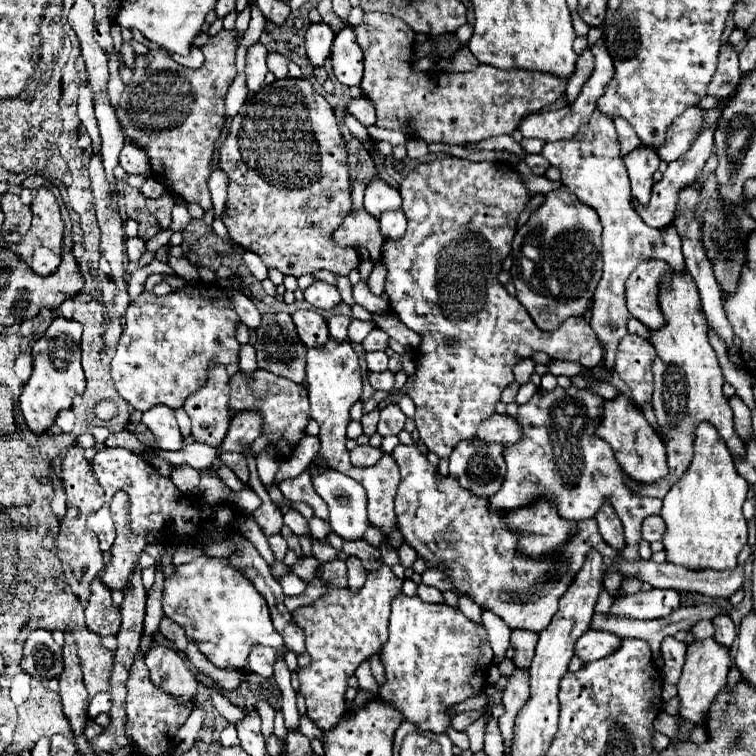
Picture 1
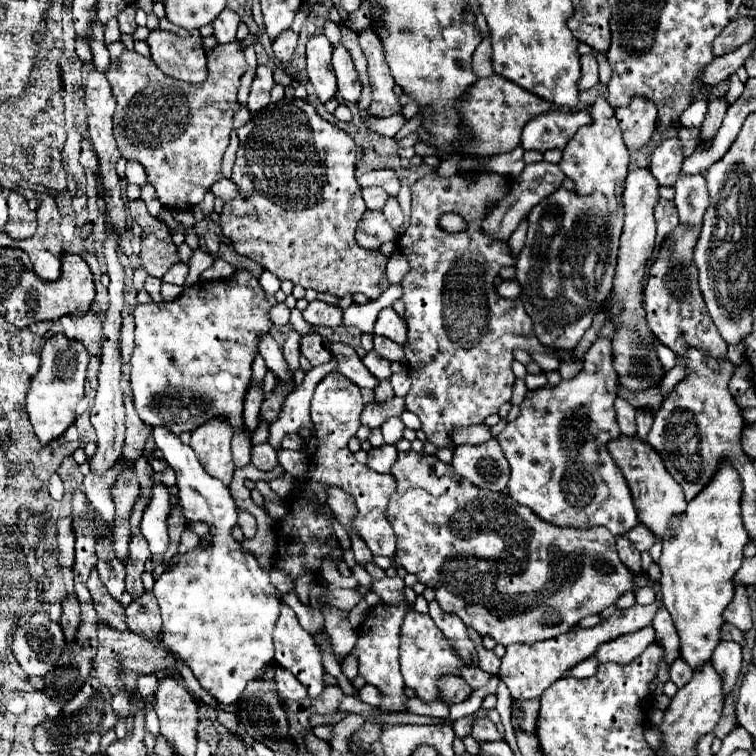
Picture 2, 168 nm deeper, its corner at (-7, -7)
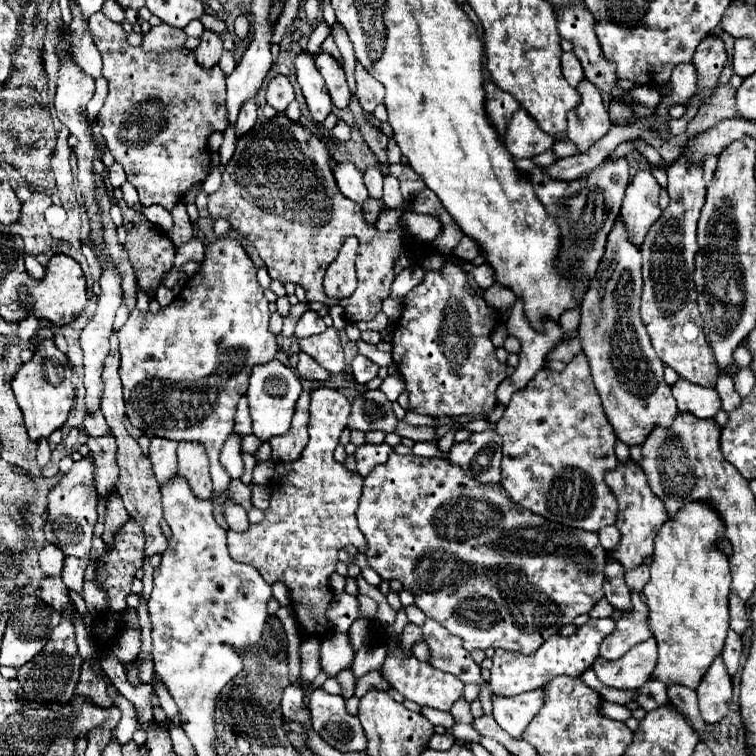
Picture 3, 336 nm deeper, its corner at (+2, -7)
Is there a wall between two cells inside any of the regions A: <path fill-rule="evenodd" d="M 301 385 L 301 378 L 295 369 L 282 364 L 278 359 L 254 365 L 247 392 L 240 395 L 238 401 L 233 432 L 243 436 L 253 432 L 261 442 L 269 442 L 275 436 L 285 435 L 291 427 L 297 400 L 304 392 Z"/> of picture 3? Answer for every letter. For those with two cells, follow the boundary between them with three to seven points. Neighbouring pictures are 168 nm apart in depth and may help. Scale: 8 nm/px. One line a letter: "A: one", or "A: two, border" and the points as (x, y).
A: two, border (246, 394), (249, 413), (252, 431)

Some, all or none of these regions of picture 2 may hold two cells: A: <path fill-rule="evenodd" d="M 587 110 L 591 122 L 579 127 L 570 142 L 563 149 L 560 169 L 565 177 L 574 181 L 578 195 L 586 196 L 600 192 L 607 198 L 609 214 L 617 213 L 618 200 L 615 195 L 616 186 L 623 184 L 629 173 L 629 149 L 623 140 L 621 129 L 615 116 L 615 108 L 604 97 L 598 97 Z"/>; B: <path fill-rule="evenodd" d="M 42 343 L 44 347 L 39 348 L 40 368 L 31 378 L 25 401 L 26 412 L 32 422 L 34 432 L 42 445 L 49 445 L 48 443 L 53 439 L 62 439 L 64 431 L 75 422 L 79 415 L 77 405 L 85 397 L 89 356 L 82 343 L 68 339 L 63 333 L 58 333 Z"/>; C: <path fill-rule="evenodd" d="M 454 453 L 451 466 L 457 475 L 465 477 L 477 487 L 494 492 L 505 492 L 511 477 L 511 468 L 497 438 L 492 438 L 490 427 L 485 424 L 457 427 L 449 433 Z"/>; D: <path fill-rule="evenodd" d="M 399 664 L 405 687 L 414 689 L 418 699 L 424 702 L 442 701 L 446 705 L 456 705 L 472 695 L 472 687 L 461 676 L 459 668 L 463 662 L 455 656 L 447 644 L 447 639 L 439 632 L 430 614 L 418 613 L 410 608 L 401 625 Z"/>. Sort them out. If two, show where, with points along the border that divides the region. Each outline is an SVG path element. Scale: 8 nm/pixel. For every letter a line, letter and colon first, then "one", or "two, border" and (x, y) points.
A: one
B: one
C: two, border (491, 438), (480, 444), (466, 443), (454, 447)
D: two, border (458, 676), (455, 674), (444, 674), (436, 681), (437, 695), (441, 699)

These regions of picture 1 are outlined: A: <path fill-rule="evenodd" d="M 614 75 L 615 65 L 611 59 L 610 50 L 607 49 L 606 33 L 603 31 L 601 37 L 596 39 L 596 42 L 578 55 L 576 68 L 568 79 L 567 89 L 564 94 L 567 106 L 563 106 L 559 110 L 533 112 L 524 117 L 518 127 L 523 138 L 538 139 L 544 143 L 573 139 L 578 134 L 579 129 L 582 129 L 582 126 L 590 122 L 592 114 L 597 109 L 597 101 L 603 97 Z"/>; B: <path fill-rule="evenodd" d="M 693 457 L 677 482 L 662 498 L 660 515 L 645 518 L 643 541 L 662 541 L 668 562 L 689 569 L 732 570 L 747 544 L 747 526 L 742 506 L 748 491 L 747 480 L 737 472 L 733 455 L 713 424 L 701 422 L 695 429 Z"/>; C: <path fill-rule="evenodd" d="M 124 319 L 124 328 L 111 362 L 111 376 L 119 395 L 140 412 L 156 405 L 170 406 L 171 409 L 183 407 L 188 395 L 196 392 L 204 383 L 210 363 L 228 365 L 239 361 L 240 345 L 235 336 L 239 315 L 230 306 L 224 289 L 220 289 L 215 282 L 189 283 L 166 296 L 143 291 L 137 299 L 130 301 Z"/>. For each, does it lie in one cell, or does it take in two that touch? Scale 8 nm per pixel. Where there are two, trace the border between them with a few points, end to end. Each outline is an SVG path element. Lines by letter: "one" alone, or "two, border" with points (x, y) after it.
A: two, border (590, 47), (590, 52), (594, 58), (592, 72), (582, 85), (577, 97), (567, 105)
B: two, border (660, 515), (665, 525), (662, 541)
C: one

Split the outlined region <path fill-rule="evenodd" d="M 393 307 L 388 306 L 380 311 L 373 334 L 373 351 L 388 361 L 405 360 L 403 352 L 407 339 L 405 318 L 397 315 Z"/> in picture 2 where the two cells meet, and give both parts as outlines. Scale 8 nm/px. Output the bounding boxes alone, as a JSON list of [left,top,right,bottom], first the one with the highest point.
[[374,306,407,346],[373,334,405,362]]

